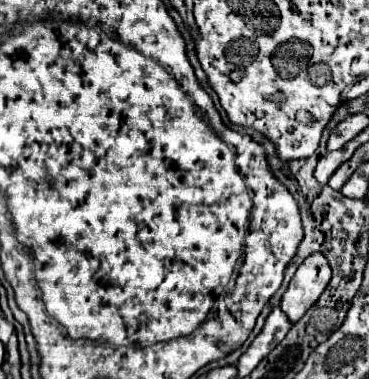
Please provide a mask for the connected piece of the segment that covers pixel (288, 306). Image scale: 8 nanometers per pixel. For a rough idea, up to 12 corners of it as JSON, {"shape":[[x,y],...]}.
{"shape":[[322,254],[300,264],[280,302],[296,324],[332,270]]}

